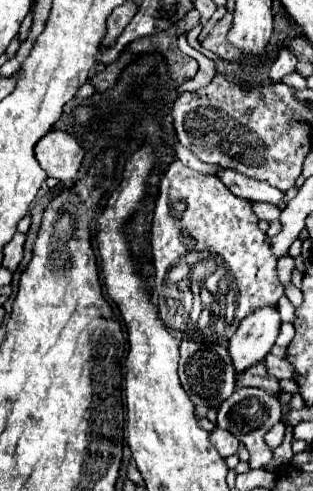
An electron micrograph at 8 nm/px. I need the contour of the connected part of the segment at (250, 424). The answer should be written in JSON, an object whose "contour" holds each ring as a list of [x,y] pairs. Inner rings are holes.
{"contour":[[[236,389],[232,397],[228,397],[218,409],[216,409],[216,423],[220,429],[230,431],[238,441],[242,441],[250,453],[250,469],[258,469],[262,463],[268,463],[272,459],[272,451],[264,443],[264,435],[272,425],[276,425],[282,417],[282,403],[278,397],[272,397],[270,393],[260,393],[260,389]]]}

